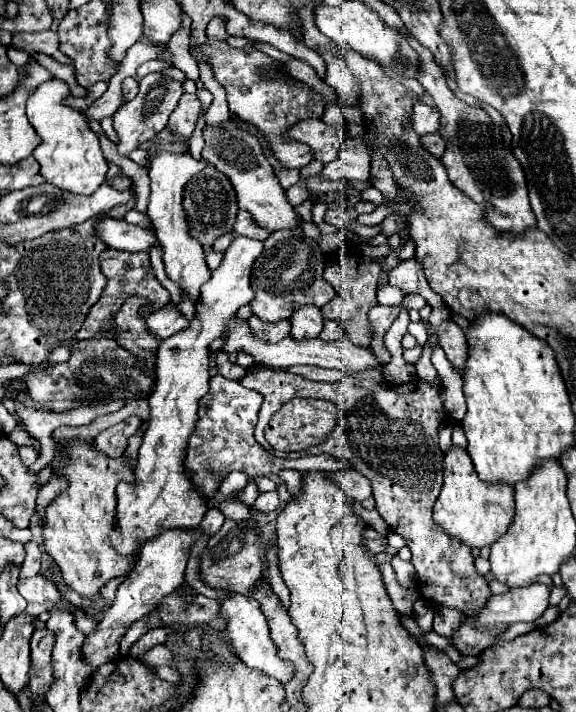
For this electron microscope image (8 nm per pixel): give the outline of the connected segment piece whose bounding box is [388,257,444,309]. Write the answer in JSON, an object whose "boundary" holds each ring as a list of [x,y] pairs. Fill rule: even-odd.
{"boundary":[[[414,257],[408,261],[402,261],[396,269],[388,273],[388,283],[392,287],[398,287],[405,295],[419,294],[426,299],[432,309],[442,309],[442,299],[428,287],[422,265]]]}

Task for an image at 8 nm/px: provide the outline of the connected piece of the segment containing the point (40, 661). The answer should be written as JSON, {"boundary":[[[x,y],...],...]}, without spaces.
{"boundary":[[[36,629],[30,639],[32,667],[28,671],[28,689],[36,695],[44,695],[52,685],[52,645],[54,635],[48,629]]]}

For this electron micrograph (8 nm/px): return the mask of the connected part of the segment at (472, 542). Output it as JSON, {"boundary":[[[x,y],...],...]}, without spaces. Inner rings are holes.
{"boundary":[[[452,445],[444,453],[444,485],[434,503],[434,521],[468,547],[484,547],[500,539],[514,519],[514,489],[504,483],[484,483],[478,479],[466,449]]]}

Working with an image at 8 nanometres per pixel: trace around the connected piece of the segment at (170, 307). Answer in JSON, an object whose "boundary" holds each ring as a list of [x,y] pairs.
{"boundary":[[[168,301],[164,307],[154,311],[152,315],[148,315],[146,325],[152,331],[152,335],[156,335],[160,339],[168,339],[176,331],[188,327],[188,319],[178,311],[178,307],[172,301]]]}

